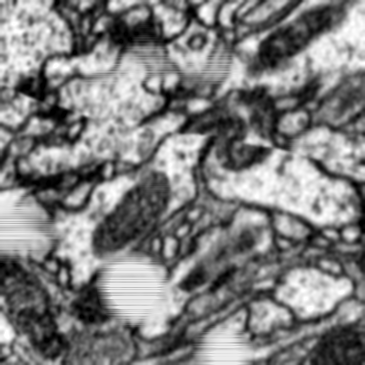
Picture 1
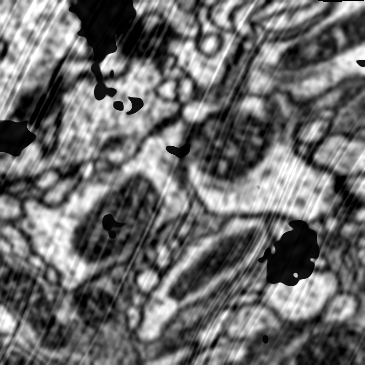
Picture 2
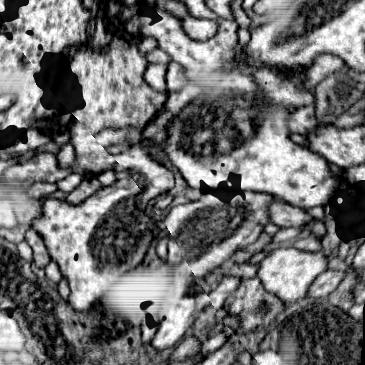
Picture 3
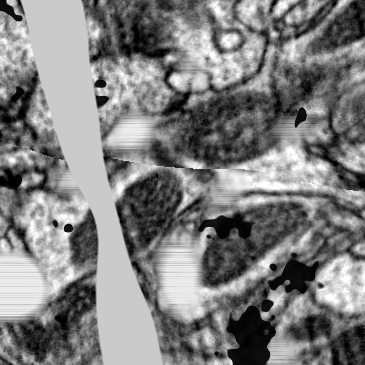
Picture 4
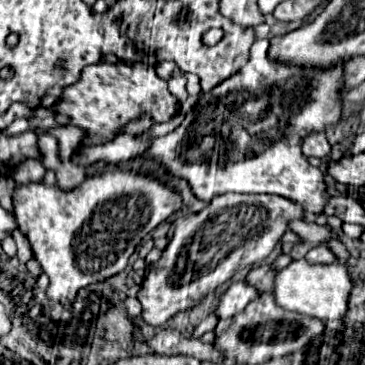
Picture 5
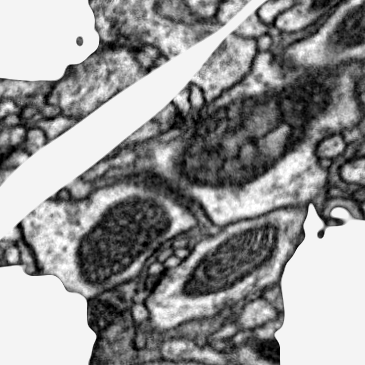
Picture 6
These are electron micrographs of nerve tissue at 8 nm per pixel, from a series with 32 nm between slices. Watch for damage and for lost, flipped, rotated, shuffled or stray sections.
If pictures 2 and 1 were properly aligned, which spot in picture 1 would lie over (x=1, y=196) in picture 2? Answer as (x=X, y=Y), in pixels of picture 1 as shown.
(x=25, y=194)

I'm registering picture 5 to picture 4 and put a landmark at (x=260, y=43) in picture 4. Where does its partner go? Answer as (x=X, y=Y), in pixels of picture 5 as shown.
(x=245, y=37)

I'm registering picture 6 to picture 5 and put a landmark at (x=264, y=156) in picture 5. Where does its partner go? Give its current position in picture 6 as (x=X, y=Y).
(x=275, y=168)

